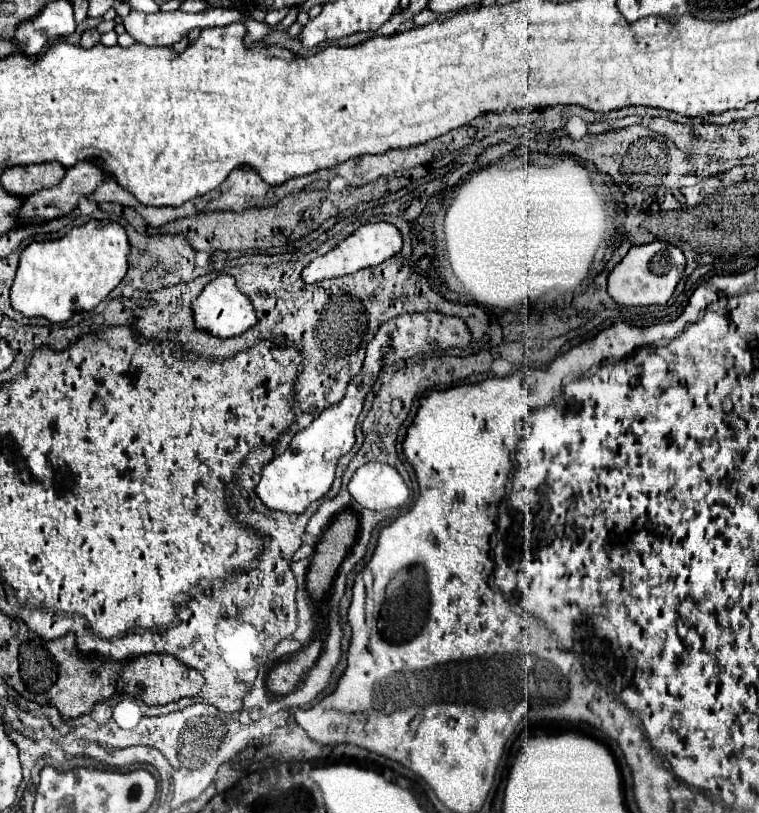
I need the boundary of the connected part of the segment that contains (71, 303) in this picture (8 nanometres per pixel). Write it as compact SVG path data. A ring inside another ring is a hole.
M90 220L60 240L32 242L22 254L10 290L12 306L24 316L40 316L54 324L70 320L74 312L94 310L126 276L130 242L122 224Z

